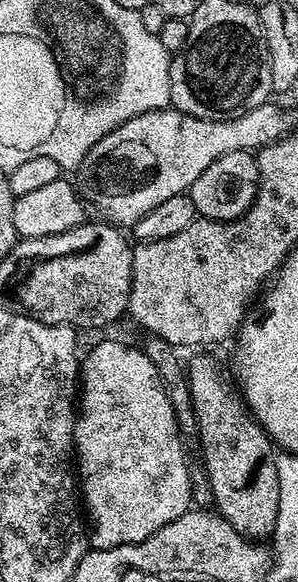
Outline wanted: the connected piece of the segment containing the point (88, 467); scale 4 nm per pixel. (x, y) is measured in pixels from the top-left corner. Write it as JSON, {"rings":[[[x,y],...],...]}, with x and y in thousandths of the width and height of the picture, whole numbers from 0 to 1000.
{"rings":[[[359,582],[332,589],[272,617],[272,677],[258,686],[258,718],[252,723],[252,773],[258,777],[258,823],[272,832],[272,857],[285,866],[285,878],[305,883],[299,892],[299,933],[322,947],[362,947],[406,936],[470,933],[554,902],[594,895],[624,878],[648,871],[648,818],[641,802],[628,797],[628,775],[614,770],[617,749],[604,746],[597,727],[587,722],[581,696],[570,694],[557,668],[534,651],[534,637],[513,620],[463,595],[436,596],[426,589],[396,589],[386,582]]]}

